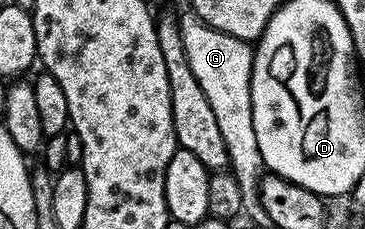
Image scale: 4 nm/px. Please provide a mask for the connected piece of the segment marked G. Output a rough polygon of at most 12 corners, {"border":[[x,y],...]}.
{"border":[[183,20],[229,168],[253,202],[264,169],[252,127],[247,42]]}

